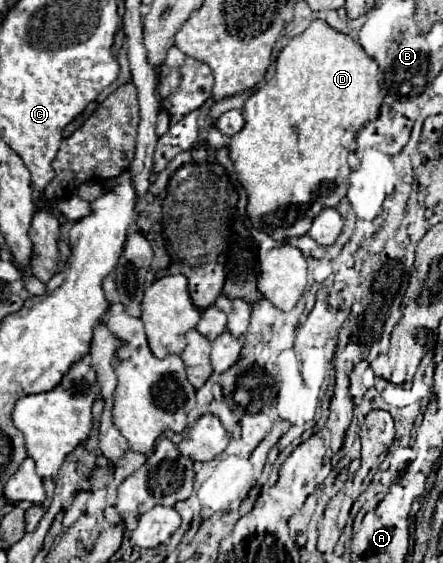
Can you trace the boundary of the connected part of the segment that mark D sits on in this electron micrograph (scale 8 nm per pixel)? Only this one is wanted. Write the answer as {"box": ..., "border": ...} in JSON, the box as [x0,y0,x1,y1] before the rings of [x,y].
{"box":[228,21,382,241],"border":[[[314,21],[302,35],[296,35],[288,41],[288,45],[280,51],[280,55],[276,57],[276,73],[274,77],[264,85],[264,89],[252,93],[242,109],[242,117],[244,117],[244,127],[242,131],[238,131],[232,139],[230,139],[230,147],[228,147],[228,155],[234,163],[234,173],[238,175],[240,185],[244,187],[244,191],[248,193],[248,205],[246,205],[246,213],[252,221],[252,225],[256,229],[262,229],[266,235],[270,235],[276,241],[284,241],[288,237],[300,237],[304,235],[314,217],[326,209],[326,207],[336,207],[340,203],[340,199],[346,195],[346,187],[348,187],[348,175],[350,175],[350,165],[346,161],[348,153],[354,149],[354,141],[356,141],[356,133],[360,131],[360,127],[364,127],[364,123],[372,121],[378,117],[380,113],[380,105],[382,105],[382,93],[380,93],[380,83],[378,83],[378,65],[372,57],[368,57],[364,53],[364,49],[350,39],[344,33],[334,31],[330,25],[326,25],[324,21]]]}

